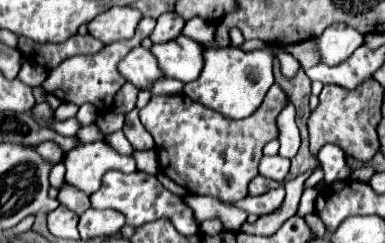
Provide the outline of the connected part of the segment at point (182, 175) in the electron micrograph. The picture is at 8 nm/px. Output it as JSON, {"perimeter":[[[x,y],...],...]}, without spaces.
{"perimeter":[[[274,84],[262,106],[244,120],[222,118],[218,112],[200,106],[184,94],[174,96],[152,96],[148,106],[140,110],[140,120],[144,128],[152,134],[156,142],[156,154],[160,170],[184,186],[190,194],[216,196],[228,204],[242,200],[248,192],[248,184],[258,176],[258,162],[262,158],[262,148],[278,138],[276,114],[288,104],[286,92]]]}

